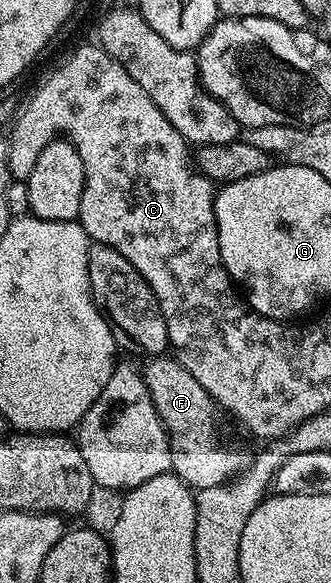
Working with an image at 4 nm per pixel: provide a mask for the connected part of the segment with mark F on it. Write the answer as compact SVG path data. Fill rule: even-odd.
M157 355L143 368L147 391L154 403L158 419L166 431L170 445L170 470L190 489L196 491L224 485L242 468L243 462L217 439L213 423L215 402L184 367L168 356Z

